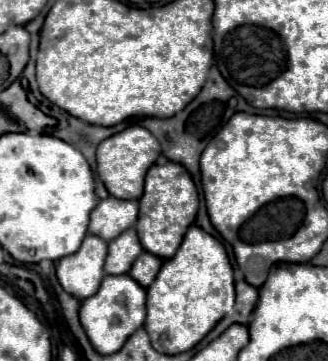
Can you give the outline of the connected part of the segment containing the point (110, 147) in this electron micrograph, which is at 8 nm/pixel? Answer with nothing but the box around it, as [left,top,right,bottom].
[97,125,161,199]

